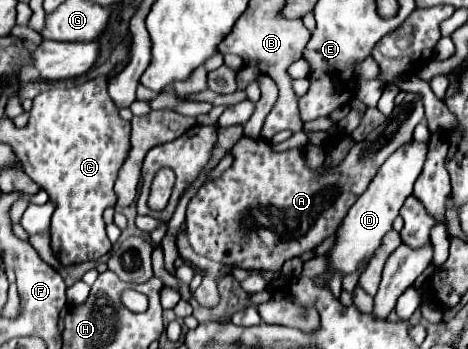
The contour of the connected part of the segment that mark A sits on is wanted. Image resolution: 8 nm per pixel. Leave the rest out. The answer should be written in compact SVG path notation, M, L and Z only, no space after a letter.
M407 93L403 103L393 109L393 113L387 117L383 125L377 127L377 131L369 133L361 143L355 143L351 151L347 153L347 159L343 159L337 167L317 167L311 169L305 161L303 149L289 149L283 153L271 151L271 143L265 139L249 139L241 137L231 149L235 161L233 165L215 181L209 181L199 187L199 191L193 195L193 199L187 205L187 223L185 231L177 237L179 255L187 259L193 267L205 271L203 283L195 289L195 297L201 305L213 307L219 301L217 295L217 279L221 275L229 275L233 267L239 269L255 269L255 271L275 271L279 273L283 263L299 257L307 251L313 251L319 243L323 243L335 229L339 227L339 221L347 215L347 209L359 199L359 195L367 189L371 179L377 175L379 167L387 161L391 153L395 153L399 147L413 141L413 129L419 121L423 121L423 103L421 97L415 93Z

